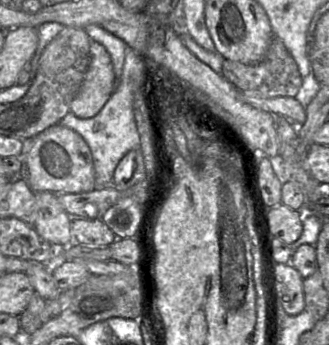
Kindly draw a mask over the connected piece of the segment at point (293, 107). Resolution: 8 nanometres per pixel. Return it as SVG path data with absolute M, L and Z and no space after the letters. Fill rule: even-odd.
M239 91L243 101L275 117L285 117L294 125L302 125L306 120L306 108L296 97L264 98L246 91Z

